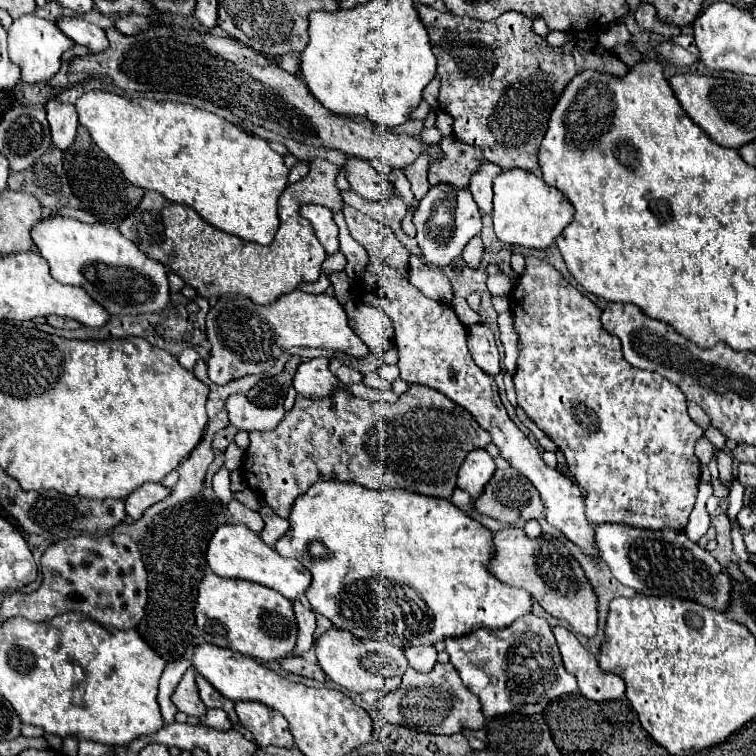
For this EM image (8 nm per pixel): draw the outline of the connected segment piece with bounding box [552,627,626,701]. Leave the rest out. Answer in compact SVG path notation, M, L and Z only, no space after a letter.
M554 627L554 637L562 653L564 667L578 679L580 693L592 701L612 701L625 696L625 682L614 673L602 673L596 657L582 647L572 631L566 627Z

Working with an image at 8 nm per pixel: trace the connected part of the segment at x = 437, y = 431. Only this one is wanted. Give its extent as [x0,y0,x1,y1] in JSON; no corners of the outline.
[242,385,492,519]

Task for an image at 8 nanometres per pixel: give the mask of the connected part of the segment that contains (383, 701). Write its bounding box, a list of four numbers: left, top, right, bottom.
[380,663,486,735]

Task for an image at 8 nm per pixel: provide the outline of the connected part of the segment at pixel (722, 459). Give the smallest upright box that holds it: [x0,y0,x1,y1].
[716,449,734,485]

